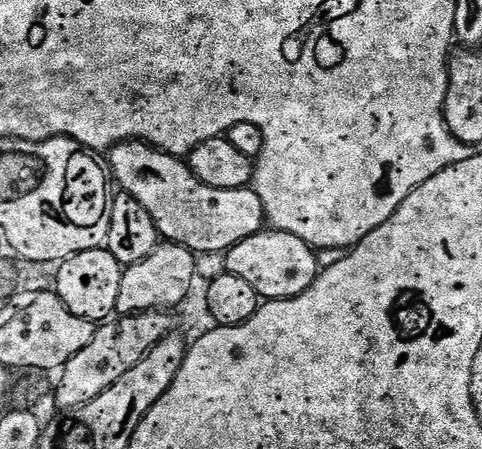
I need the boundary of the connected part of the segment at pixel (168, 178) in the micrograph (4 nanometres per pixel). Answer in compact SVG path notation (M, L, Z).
M139 140L115 144L107 153L106 164L119 191L146 209L165 241L186 246L197 254L227 253L235 244L258 234L265 227L264 207L250 186L234 190L206 186L181 157L169 156Z

